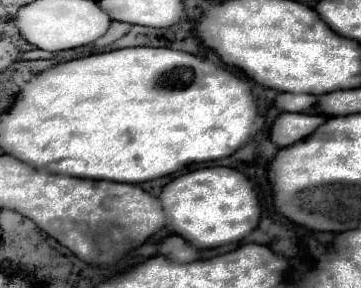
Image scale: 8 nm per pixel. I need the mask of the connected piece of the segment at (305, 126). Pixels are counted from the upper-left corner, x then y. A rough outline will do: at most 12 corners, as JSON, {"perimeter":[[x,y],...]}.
{"perimeter":[[281,113],[271,127],[279,147],[313,133],[323,115]]}

